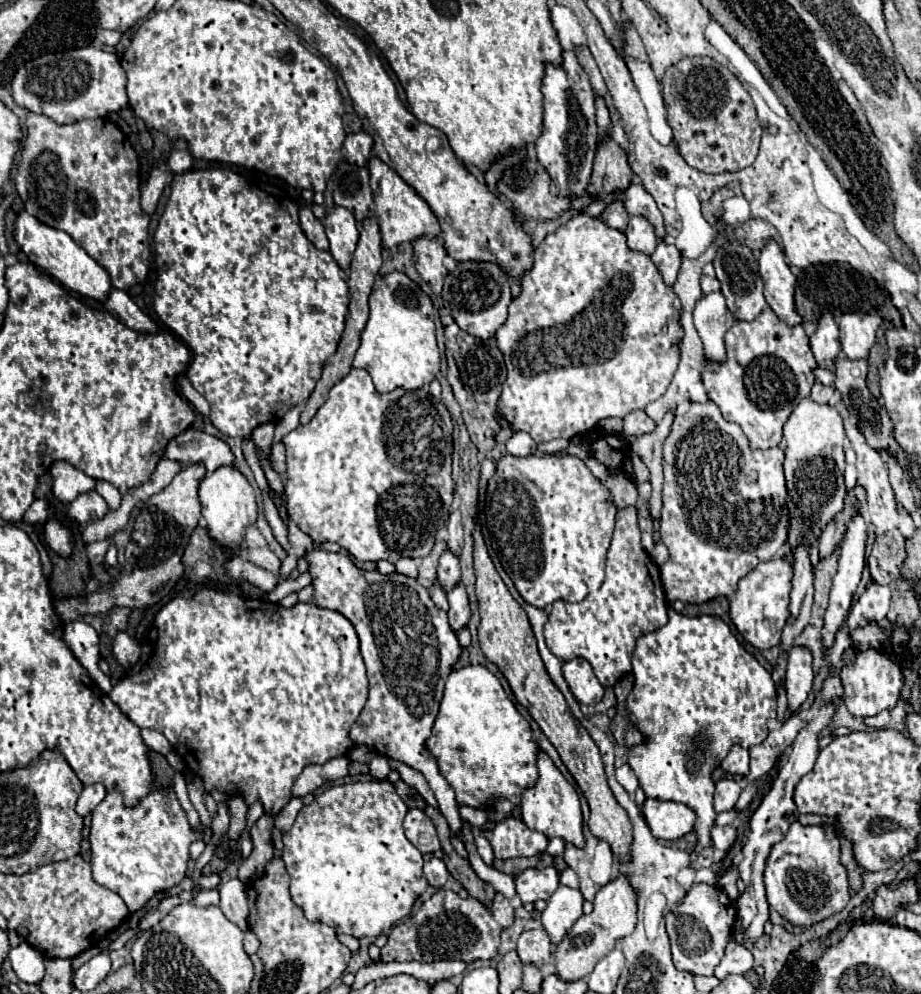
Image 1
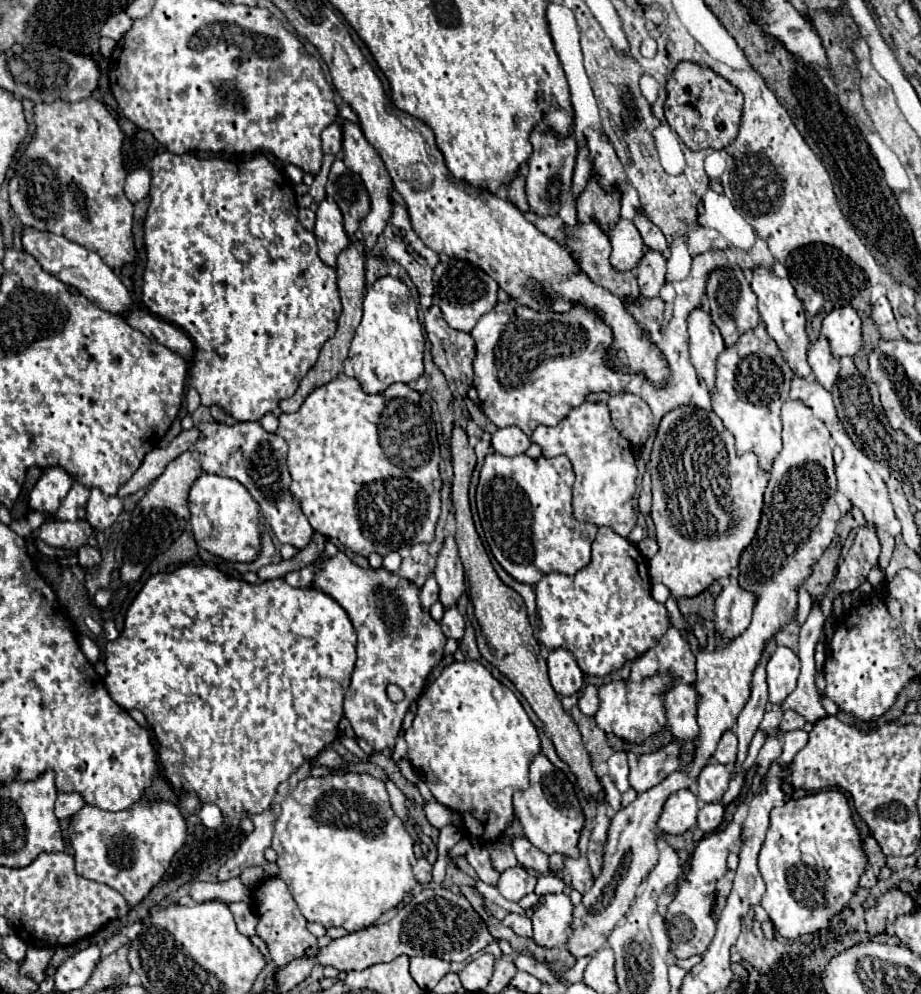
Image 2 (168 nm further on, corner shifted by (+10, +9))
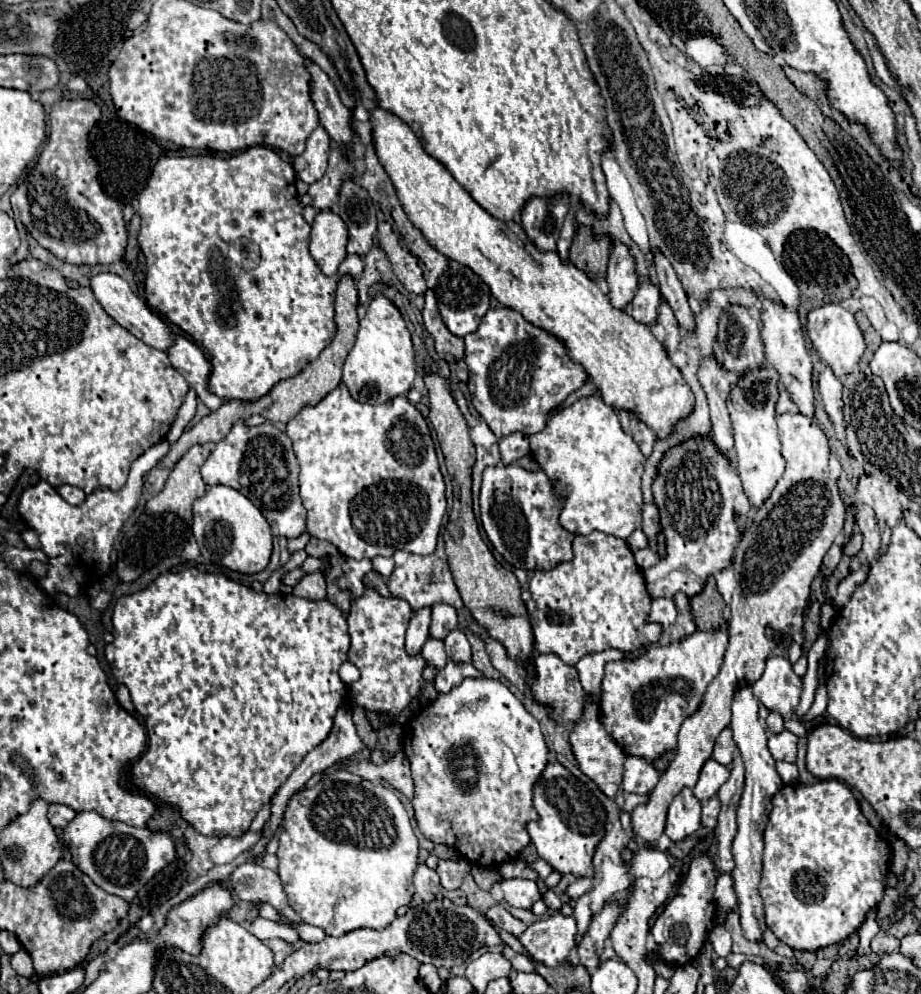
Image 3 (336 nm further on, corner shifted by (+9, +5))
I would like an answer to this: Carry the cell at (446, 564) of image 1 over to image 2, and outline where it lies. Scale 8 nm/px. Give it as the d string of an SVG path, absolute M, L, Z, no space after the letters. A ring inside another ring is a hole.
M434 573L428 575L424 587L422 587L422 593L420 593L420 599L422 599L422 607L428 611L432 607L432 603L436 603L438 599L438 593L440 593L440 587L438 587L438 581L434 577Z

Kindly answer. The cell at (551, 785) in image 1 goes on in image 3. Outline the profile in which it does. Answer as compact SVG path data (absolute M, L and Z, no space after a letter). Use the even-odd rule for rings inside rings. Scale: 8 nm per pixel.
M551 761L535 785L533 805L539 813L539 821L531 821L527 831L541 859L545 859L559 873L573 873L577 877L593 877L593 853L599 841L605 837L607 813L603 805L591 795L569 769L559 761Z

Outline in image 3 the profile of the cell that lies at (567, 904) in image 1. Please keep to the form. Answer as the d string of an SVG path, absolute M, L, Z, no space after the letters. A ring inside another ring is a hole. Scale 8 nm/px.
M557 913L531 923L517 939L529 951L533 961L547 967L559 967L569 959L569 953L575 947L575 933L575 919Z

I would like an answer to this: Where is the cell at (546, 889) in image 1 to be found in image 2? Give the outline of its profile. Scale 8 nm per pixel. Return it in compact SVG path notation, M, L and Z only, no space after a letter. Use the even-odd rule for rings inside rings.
M514 867L514 869L506 869L500 879L498 879L498 891L508 899L508 901L520 901L526 893L534 891L538 877L534 873L530 873L524 867Z

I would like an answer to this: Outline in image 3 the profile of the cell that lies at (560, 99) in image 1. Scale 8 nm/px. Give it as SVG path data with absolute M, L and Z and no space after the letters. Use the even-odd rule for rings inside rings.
M559 195L551 201L533 197L521 213L521 227L539 251L555 251L559 231L567 215L569 197Z

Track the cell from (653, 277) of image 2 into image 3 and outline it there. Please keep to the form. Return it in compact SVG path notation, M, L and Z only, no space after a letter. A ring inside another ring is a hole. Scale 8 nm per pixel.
M641 279L641 285L635 293L635 299L633 299L633 309L631 309L631 317L637 321L637 323L643 323L643 325L653 325L655 319L657 319L657 307L661 303L661 297L659 297L659 291L657 287L653 287L653 283L649 283L649 279Z

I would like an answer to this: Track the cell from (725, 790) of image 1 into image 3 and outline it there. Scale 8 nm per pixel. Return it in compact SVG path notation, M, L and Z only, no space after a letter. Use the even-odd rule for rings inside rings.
M707 759L703 769L701 769L701 775L699 775L699 781L693 789L693 795L699 799L699 801L707 801L711 799L719 787L729 779L729 769L721 763L717 763L715 759Z

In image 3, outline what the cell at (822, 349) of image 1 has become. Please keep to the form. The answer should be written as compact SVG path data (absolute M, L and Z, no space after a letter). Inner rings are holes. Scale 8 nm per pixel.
M825 367L819 375L819 395L823 399L825 411L829 415L829 419L833 421L833 425L837 429L845 429L845 419L843 419L843 399L841 399L841 381L833 375L833 371L829 371L829 367Z

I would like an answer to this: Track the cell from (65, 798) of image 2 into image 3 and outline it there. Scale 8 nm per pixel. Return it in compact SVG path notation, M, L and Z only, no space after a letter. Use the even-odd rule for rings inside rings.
M49 805L47 817L49 817L49 823L53 827L65 827L75 817L75 811L71 807L65 807L65 805Z

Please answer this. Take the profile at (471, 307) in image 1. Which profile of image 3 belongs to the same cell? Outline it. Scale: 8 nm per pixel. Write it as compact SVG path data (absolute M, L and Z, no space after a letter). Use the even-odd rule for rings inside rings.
M451 261L449 269L439 277L439 283L435 287L435 295L437 295L439 313L441 313L447 329L457 337L465 337L465 335L473 333L477 329L481 317L489 309L489 289L487 289L487 285L469 267L461 265L457 261Z

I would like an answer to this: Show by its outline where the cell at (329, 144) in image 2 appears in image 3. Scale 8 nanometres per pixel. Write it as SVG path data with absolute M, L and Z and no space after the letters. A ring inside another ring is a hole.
M319 125L307 139L307 147L301 155L295 157L293 161L293 169L297 173L297 177L301 181L305 181L307 185L315 183L317 179L323 177L323 173L327 171L327 157L329 157L329 135L327 131Z

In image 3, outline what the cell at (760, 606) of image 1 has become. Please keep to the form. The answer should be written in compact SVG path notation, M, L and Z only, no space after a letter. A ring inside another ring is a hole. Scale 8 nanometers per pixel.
M695 631L679 641L667 645L651 645L645 653L633 659L611 661L605 665L605 677L601 681L601 721L605 731L615 739L615 743L625 751L625 755L637 755L653 763L665 751L677 747L677 731L681 723L691 717L703 703L707 685L717 677L723 655L727 649L727 631Z

